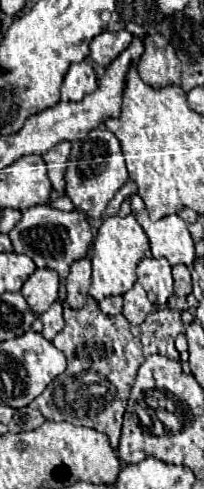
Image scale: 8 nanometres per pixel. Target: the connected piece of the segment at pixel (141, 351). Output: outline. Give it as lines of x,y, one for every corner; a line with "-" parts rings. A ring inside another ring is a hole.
90,297
88,303
78,311
64,309
64,321
64,329
54,337
52,343
66,355
68,367
50,383
52,387
48,385
34,399
35,403
32,401
29,405
40,409
48,421
70,421
104,433
110,439
110,445
116,449
124,407
128,403
138,367
152,354
180,360
174,345
176,335
184,331
180,313
172,309
154,309
144,323
132,326
124,315
102,315
98,303
-
50,395
56,403
50,403

